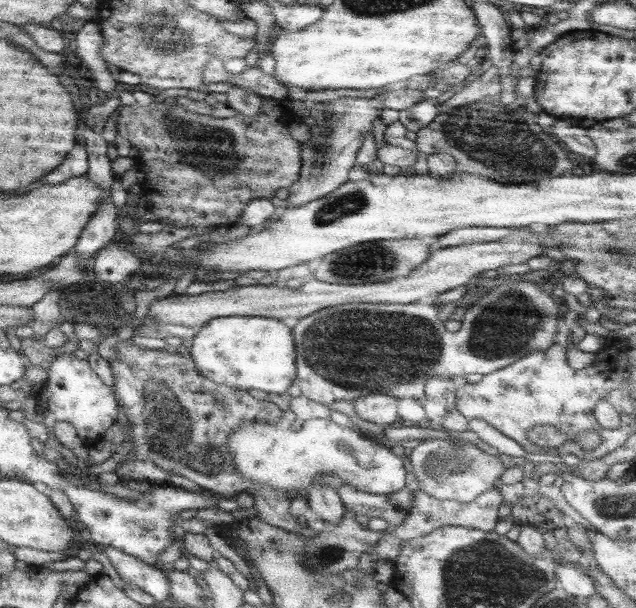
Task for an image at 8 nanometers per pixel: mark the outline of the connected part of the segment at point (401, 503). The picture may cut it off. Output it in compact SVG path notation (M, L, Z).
M341 484L336 489L336 494L347 513L384 520L389 528L400 524L408 514L411 493L412 487L406 486L386 496L369 495L350 487L348 484Z

